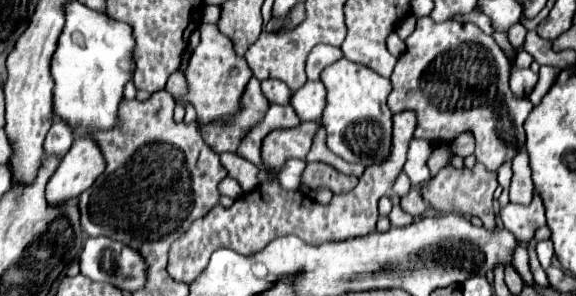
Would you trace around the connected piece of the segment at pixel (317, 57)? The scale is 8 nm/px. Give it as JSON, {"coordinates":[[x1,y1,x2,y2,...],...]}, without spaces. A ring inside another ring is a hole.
{"coordinates":[[316,45,306,61,306,75,310,81,320,81,320,73,324,71,324,67,332,65,334,61,338,61,342,57,342,51,338,47,330,47,330,45]]}

